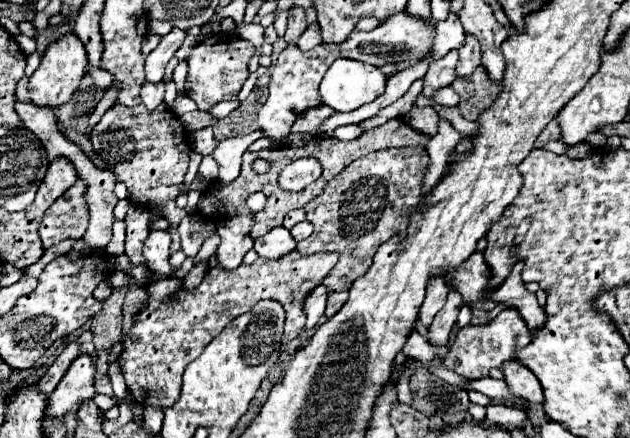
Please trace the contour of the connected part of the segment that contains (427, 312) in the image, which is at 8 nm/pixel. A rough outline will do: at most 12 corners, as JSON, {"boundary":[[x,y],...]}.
{"boundary":[[444,278],[430,280],[420,318],[430,326],[444,306],[448,284]]}

